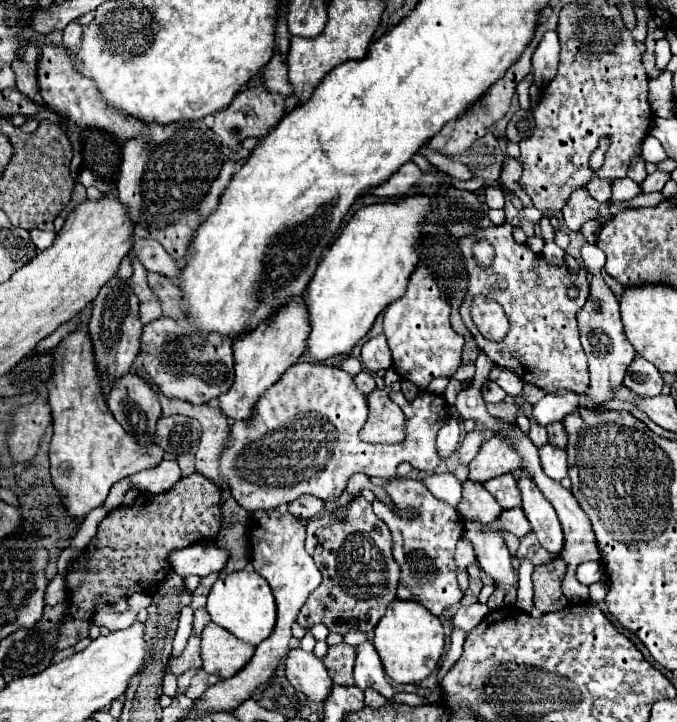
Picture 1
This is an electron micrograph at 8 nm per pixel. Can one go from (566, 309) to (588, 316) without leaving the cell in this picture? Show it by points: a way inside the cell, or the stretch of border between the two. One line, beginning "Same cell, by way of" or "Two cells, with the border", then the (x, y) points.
Two cells, with the border (585, 393), (589, 388), (589, 368), (587, 356), (581, 343), (576, 316), (588, 299), (590, 276)

